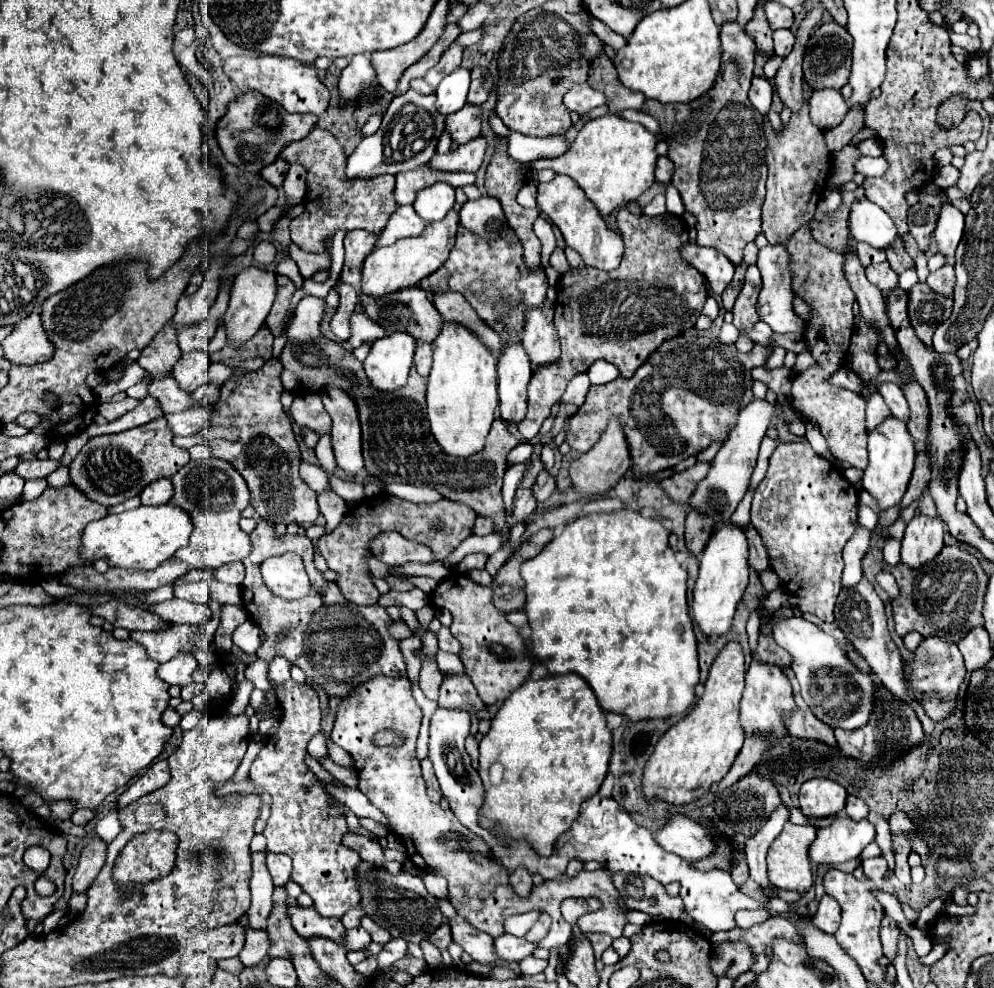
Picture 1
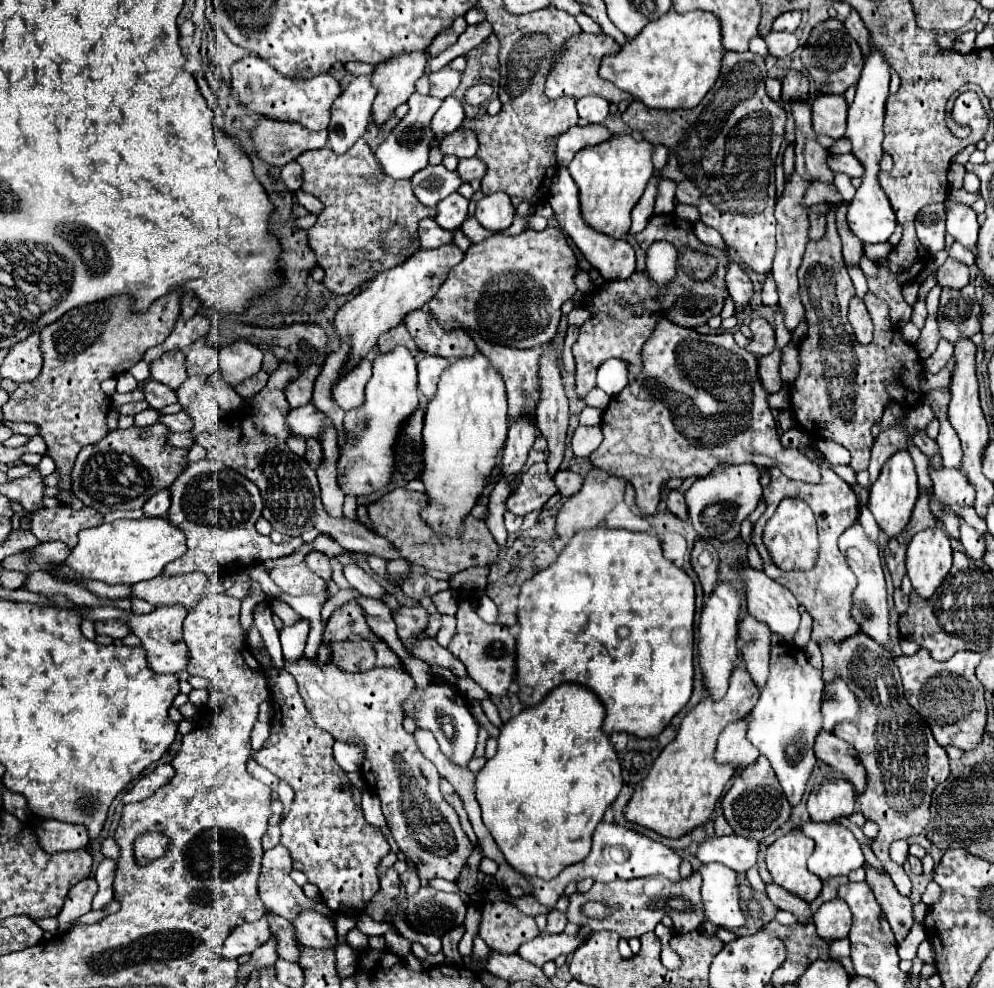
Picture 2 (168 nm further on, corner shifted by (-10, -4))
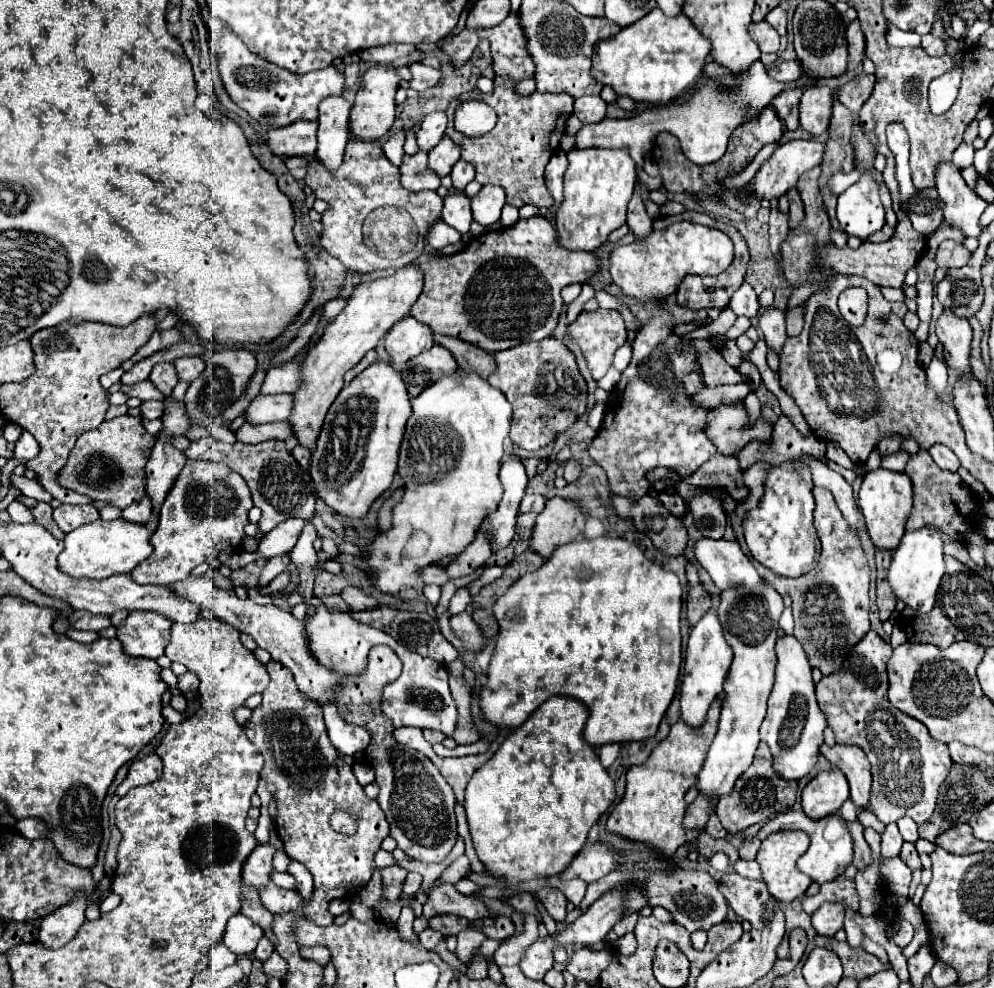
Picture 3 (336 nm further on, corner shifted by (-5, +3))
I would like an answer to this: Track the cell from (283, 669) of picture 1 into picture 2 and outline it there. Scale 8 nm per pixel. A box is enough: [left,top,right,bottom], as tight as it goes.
[281,620,309,660]

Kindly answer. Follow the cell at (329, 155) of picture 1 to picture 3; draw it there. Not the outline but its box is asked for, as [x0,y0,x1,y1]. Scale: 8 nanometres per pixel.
[304,139,444,273]

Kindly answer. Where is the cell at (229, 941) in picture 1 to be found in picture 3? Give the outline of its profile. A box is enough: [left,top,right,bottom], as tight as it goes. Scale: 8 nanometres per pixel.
[222,913,262,957]

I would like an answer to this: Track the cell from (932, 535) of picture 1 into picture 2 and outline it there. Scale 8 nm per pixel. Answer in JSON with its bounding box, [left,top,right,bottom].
[907,526,951,598]

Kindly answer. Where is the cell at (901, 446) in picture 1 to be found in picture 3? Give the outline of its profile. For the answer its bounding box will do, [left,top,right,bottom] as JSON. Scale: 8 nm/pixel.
[858,469,912,551]

